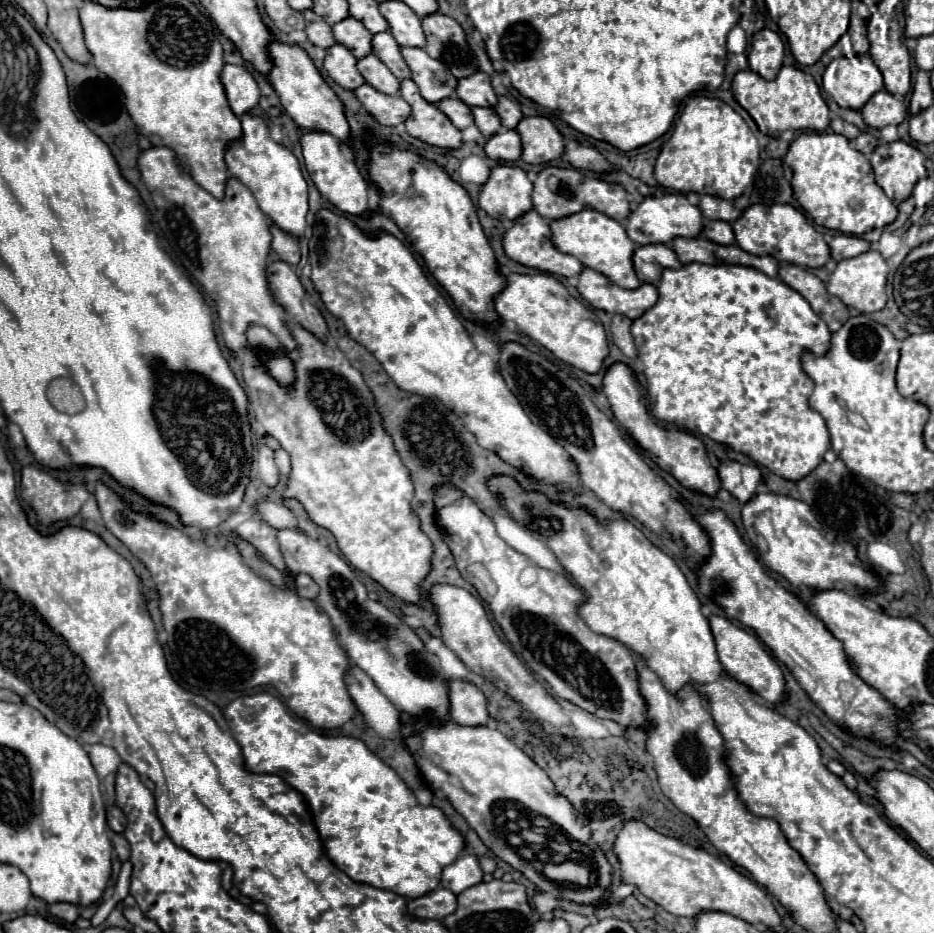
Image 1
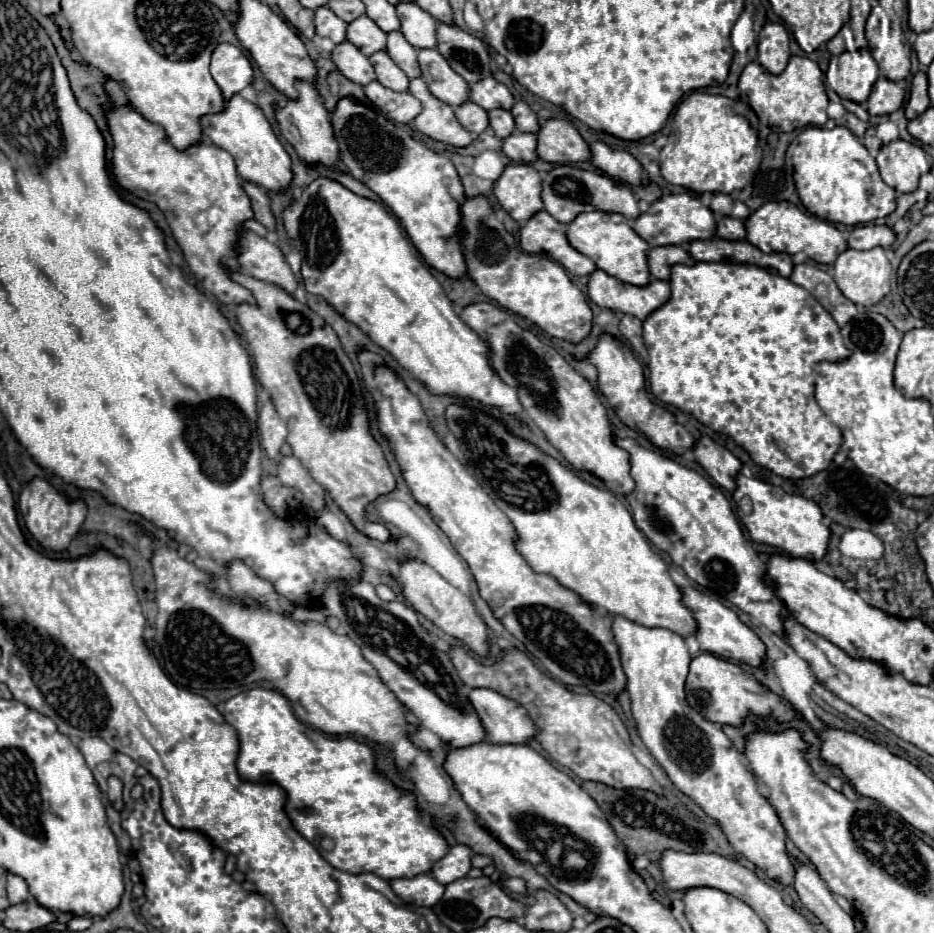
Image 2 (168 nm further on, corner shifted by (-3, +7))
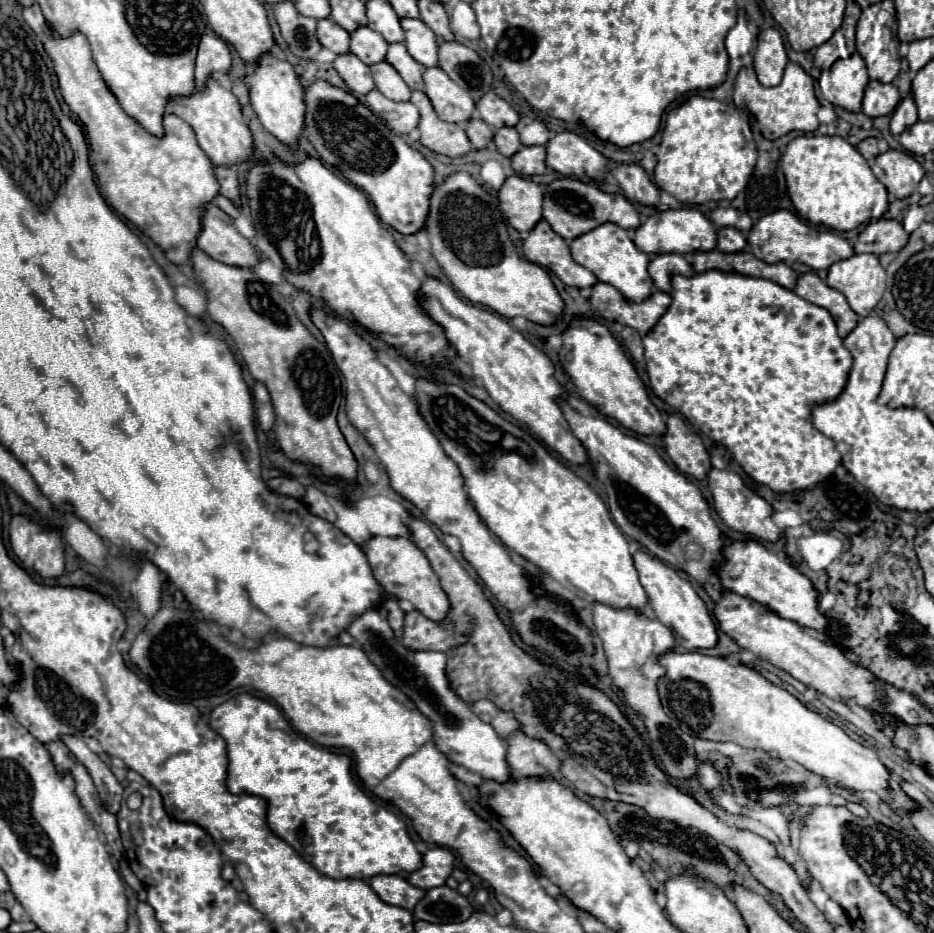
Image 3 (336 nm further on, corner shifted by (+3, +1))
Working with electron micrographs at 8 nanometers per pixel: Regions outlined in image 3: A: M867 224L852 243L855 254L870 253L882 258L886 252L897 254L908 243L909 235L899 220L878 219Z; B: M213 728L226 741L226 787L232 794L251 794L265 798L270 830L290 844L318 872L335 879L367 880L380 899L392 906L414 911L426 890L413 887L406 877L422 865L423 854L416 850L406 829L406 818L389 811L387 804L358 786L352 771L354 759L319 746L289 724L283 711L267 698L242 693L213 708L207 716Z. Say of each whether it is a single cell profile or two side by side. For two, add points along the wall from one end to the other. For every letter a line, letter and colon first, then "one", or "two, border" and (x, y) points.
A: one
B: two, border (405, 876), (397, 873), (381, 874), (374, 875), (368, 880)

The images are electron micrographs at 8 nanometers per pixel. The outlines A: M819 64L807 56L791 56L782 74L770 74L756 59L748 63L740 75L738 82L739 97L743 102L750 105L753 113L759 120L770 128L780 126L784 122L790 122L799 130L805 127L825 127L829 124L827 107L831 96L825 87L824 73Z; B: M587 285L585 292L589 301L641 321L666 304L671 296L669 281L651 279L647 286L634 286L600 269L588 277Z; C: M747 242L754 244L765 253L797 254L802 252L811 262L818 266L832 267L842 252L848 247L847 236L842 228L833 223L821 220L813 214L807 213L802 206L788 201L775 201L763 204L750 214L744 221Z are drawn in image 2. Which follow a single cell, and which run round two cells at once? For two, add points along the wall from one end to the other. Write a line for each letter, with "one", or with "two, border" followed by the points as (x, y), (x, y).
A: one
B: one
C: one

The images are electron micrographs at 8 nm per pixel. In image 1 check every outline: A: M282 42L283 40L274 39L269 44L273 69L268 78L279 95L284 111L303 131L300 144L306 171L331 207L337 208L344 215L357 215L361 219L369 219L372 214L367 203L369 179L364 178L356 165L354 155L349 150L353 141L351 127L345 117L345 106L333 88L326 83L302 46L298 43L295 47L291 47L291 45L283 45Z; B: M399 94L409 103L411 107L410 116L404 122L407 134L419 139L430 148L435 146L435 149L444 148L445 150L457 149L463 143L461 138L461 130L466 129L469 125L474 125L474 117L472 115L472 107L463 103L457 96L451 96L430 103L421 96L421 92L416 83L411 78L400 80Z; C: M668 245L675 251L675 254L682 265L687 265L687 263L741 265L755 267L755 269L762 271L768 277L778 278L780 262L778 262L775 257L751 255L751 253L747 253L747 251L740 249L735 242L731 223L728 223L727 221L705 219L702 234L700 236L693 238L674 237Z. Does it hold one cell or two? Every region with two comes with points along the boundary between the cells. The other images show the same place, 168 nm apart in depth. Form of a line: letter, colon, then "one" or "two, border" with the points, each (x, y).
A: two, border (303, 131), (329, 132), (348, 149)
B: two, border (434, 103), (447, 117), (460, 130)
C: two, border (701, 234), (703, 237), (719, 244), (734, 242)

